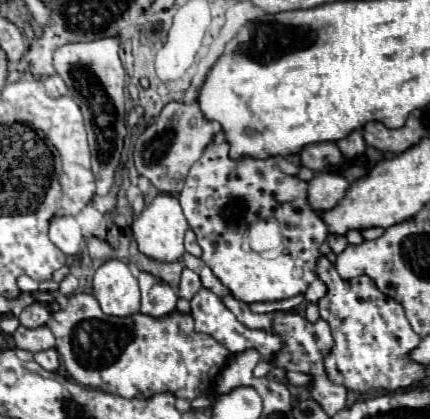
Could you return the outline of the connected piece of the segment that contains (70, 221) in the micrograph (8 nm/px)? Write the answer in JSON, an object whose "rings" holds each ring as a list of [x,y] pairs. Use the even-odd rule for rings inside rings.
{"rings":[[[58,216],[50,220],[50,240],[66,254],[74,256],[82,248],[82,232],[74,216]]]}

